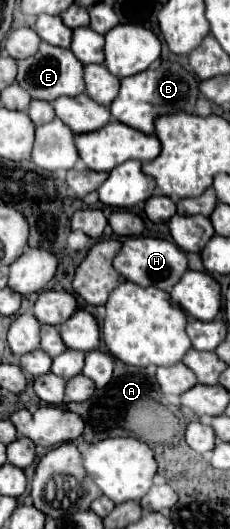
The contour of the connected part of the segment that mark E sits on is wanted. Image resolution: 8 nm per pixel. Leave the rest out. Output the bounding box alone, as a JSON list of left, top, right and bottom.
[18,42,84,102]

